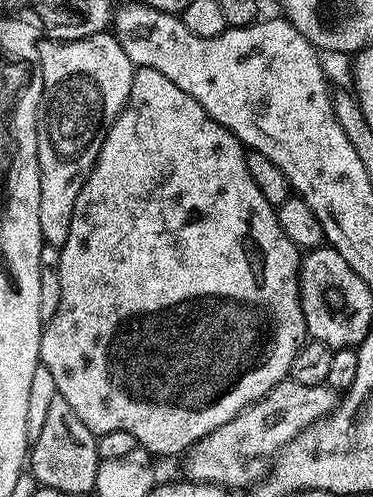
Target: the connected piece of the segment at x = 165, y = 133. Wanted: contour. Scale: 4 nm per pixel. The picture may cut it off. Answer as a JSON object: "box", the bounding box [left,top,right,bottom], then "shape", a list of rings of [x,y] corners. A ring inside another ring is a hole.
{"box":[40,67,310,457],"shape":[[[136,67],[133,70],[128,99],[124,103],[124,108],[120,110],[120,116],[106,133],[106,141],[98,153],[94,169],[90,173],[90,177],[86,177],[86,181],[82,185],[82,193],[78,193],[78,201],[74,201],[74,217],[70,217],[70,233],[66,237],[66,245],[62,245],[59,249],[62,297],[58,301],[58,313],[54,313],[54,317],[47,319],[40,332],[40,362],[43,367],[50,369],[50,374],[54,376],[57,395],[66,397],[66,402],[69,403],[70,409],[74,409],[74,413],[78,413],[82,425],[86,425],[86,429],[90,429],[98,437],[106,433],[114,433],[114,429],[122,429],[126,433],[131,433],[136,438],[137,444],[153,457],[159,457],[159,455],[183,456],[193,443],[206,437],[206,433],[218,429],[218,425],[226,425],[226,421],[233,419],[239,411],[245,411],[247,407],[257,403],[263,395],[269,395],[276,387],[281,386],[285,382],[283,379],[287,380],[292,374],[294,357],[298,357],[304,344],[309,342],[310,336],[304,326],[303,318],[292,319],[294,304],[300,294],[302,251],[301,248],[294,245],[294,241],[290,241],[290,237],[286,237],[286,233],[282,233],[282,225],[278,225],[276,208],[270,205],[270,201],[266,201],[266,197],[262,197],[262,189],[258,189],[258,185],[254,183],[254,177],[250,175],[248,168],[248,156],[244,144],[236,138],[236,134],[230,129],[218,125],[218,121],[214,121],[214,117],[210,117],[210,113],[206,113],[206,109],[202,109],[202,105],[198,105],[198,101],[194,101],[194,97],[190,97],[190,93],[182,93],[182,89],[178,89],[178,85],[174,85],[174,81],[170,81],[170,77],[162,77],[162,73],[158,73],[158,69]]]}

